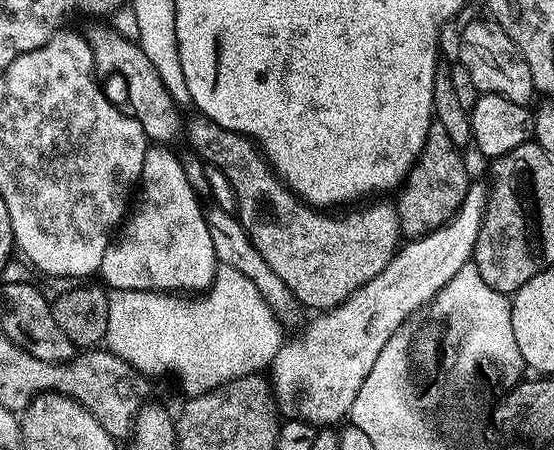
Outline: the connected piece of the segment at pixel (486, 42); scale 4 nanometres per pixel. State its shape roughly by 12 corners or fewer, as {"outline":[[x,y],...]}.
{"outline":[[494,21],[471,22],[458,65],[480,94],[527,106],[525,56]]}

